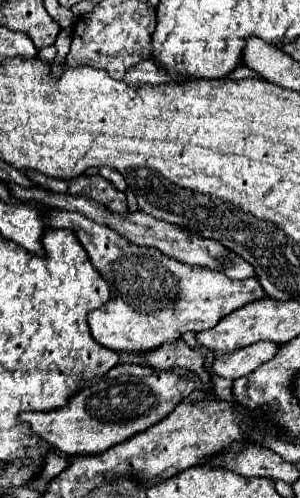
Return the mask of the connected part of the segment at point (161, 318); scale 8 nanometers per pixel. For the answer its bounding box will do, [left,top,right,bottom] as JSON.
[46,209,266,355]

